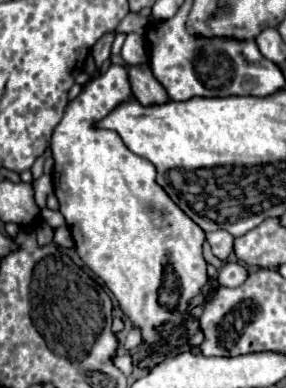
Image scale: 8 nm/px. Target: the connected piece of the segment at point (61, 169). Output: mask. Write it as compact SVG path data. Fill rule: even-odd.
M110 65L106 73L102 73L98 79L90 79L84 85L82 93L66 105L64 117L60 119L60 123L52 133L50 141L54 157L52 181L56 199L60 203L60 213L64 215L68 229L74 237L76 253L108 285L108 289L118 299L122 311L130 317L132 325L142 329L142 339L152 347L156 347L150 359L140 363L142 367L150 369L164 357L174 355L170 351L170 345L162 345L158 327L162 323L174 323L174 327L180 327L188 315L190 307L188 303L200 293L208 277L206 277L206 261L202 257L204 231L156 183L156 169L148 159L132 153L116 131L96 127L96 121L104 119L112 109L130 99L134 99L134 93L128 79L128 67L124 65ZM168 271L170 285L162 285L164 275Z

